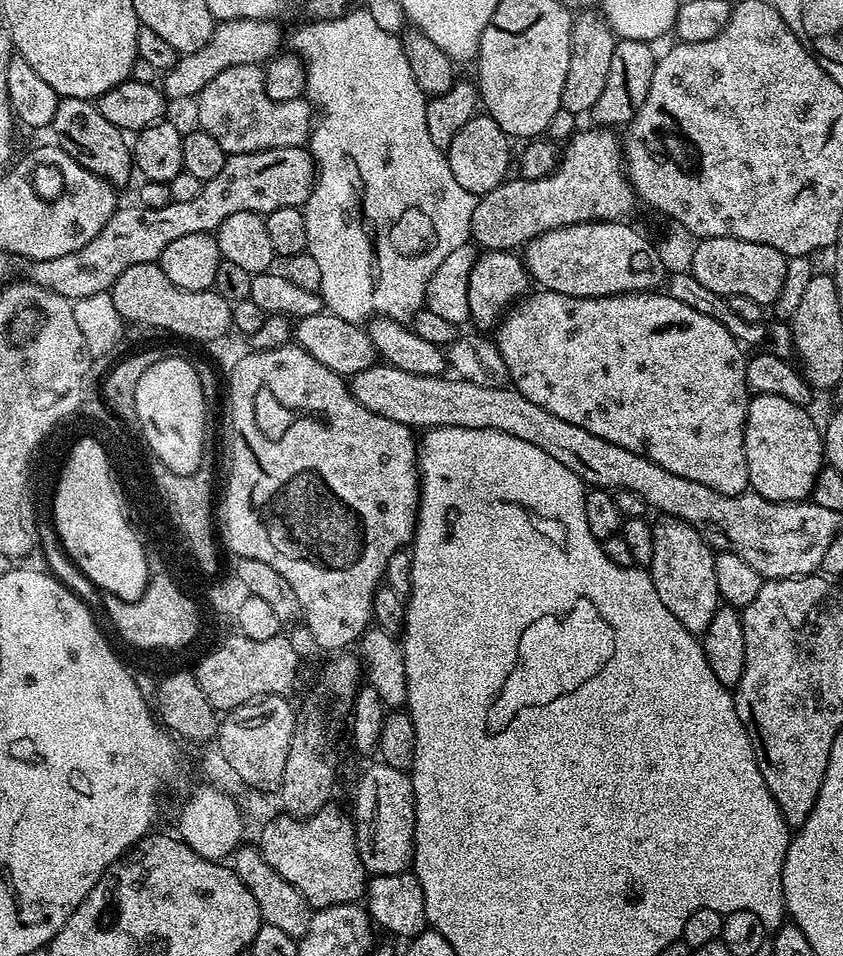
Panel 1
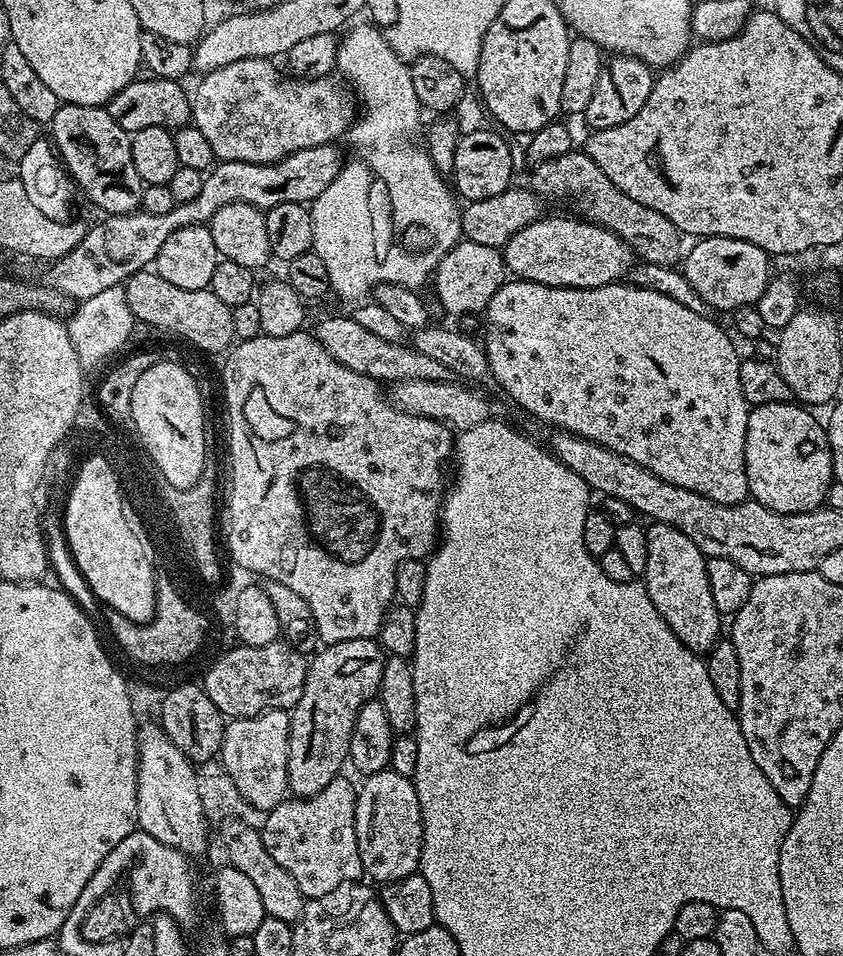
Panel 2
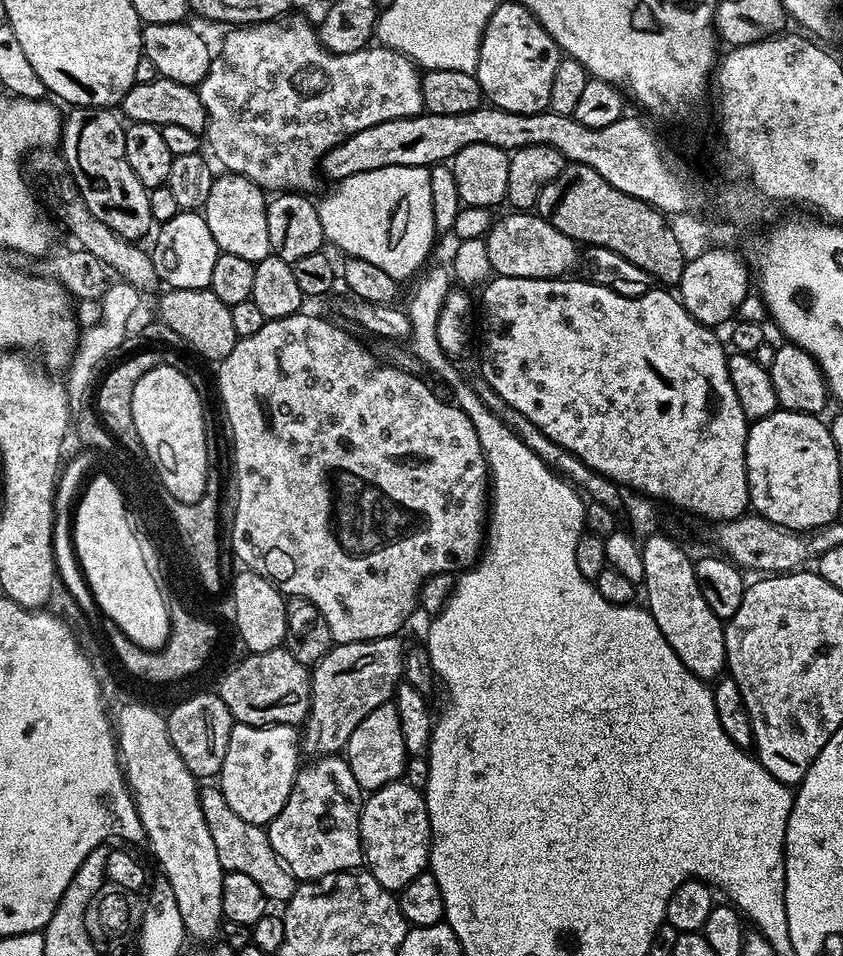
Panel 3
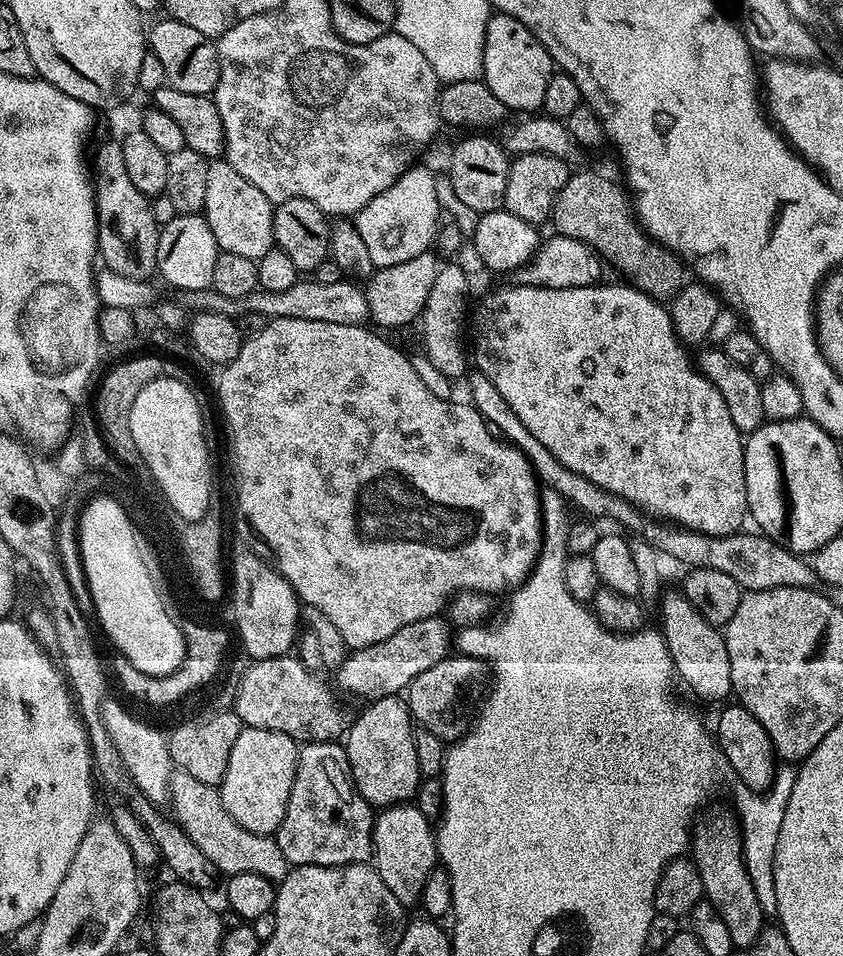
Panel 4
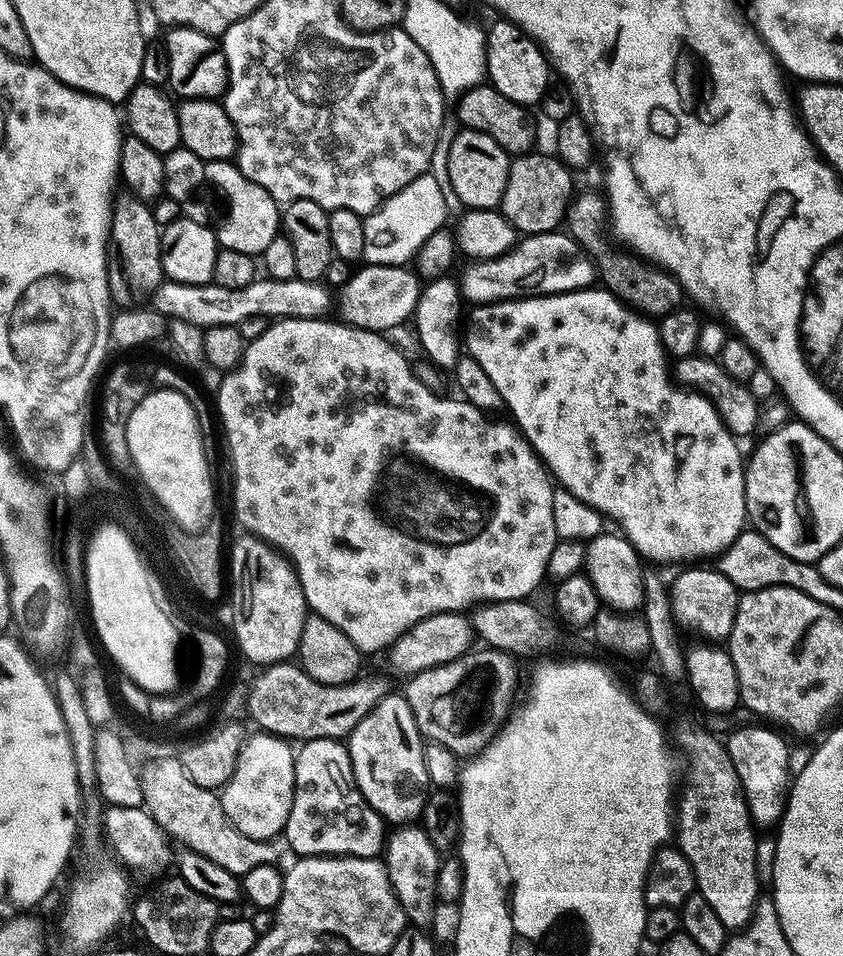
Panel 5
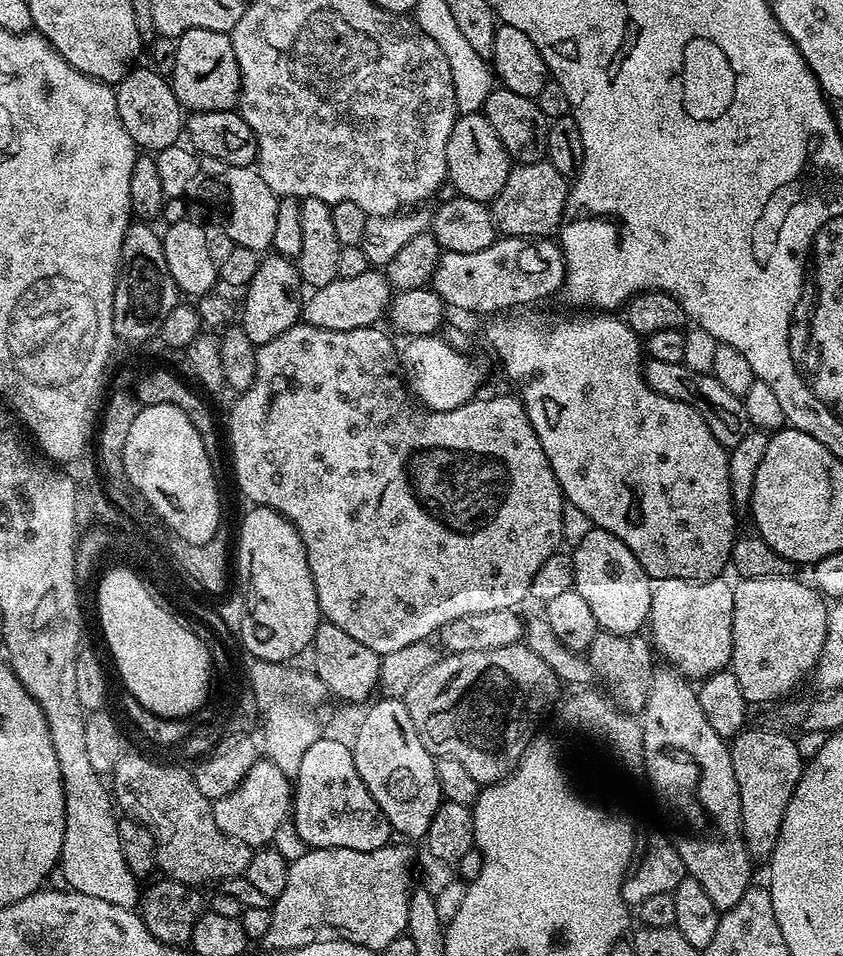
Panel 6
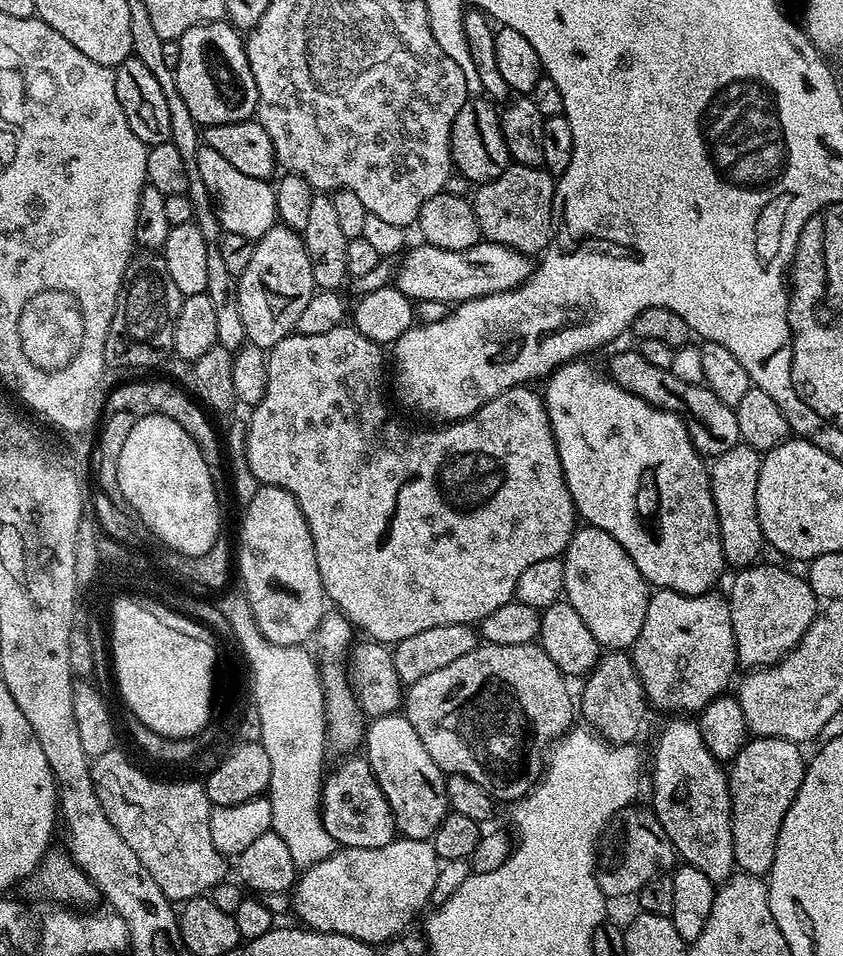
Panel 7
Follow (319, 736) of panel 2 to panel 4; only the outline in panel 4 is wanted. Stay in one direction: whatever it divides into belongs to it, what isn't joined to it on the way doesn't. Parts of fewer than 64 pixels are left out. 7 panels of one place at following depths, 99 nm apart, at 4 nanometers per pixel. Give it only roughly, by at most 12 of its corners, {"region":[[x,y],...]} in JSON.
{"region":[[422,618],[349,651],[335,687],[363,702],[403,693],[453,648],[447,619]]}

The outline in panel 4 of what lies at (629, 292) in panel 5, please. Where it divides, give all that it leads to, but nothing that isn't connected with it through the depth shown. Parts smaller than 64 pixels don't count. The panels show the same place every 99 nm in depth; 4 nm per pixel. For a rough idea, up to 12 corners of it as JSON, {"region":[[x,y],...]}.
{"region":[[573,171],[551,227],[631,287],[671,302],[677,253],[640,227],[625,189]]}

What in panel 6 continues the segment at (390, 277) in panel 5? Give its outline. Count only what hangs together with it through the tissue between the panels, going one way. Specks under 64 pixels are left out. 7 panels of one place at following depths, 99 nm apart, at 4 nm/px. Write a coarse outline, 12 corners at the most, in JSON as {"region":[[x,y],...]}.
{"region":[[370,268],[337,277],[302,304],[303,323],[322,330],[373,327],[392,287]]}

